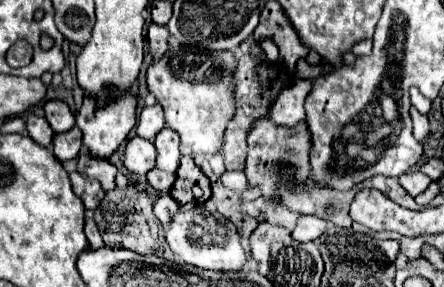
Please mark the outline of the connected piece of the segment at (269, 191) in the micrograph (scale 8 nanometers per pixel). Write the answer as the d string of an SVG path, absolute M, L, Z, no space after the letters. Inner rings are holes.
M268 114L260 116L258 120L254 120L252 130L248 134L248 158L244 166L248 188L260 188L264 200L278 200L290 212L314 214L322 220L334 222L336 226L344 226L344 228L352 228L348 206L352 202L352 194L356 194L360 188L380 188L380 192L384 192L397 204L410 210L422 209L398 182L394 182L394 178L386 178L386 176L374 176L370 180L364 180L364 184L354 184L348 192L340 192L320 184L312 184L310 188L310 162L308 162L310 148L312 148L310 132L304 120L288 128L288 126L274 124ZM302 184L304 184L304 190L302 190Z

